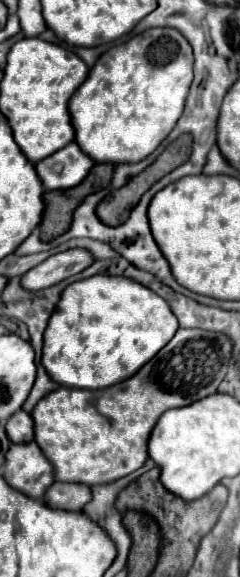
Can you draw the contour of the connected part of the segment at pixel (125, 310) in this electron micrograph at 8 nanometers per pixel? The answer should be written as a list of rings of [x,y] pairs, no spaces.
[[[90,276],[86,280],[70,284],[70,288],[62,292],[54,316],[50,316],[50,324],[44,332],[42,366],[46,368],[48,376],[60,386],[102,390],[136,374],[154,354],[160,352],[164,344],[172,340],[176,330],[176,316],[170,312],[170,306],[156,292],[122,276]]]

